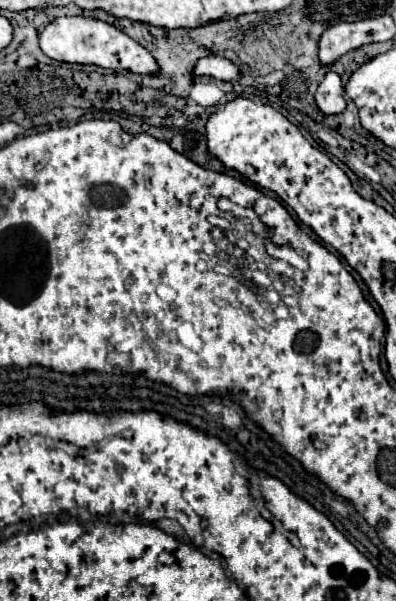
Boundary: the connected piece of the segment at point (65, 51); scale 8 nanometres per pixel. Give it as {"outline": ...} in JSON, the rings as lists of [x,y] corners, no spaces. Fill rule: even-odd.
{"outline":[[[56,17],[46,25],[40,35],[40,49],[54,61],[64,61],[69,64],[90,64],[106,67],[112,71],[134,71],[134,73],[156,73],[158,65],[154,57],[134,39],[118,31],[116,27],[94,19],[94,17]]]}

